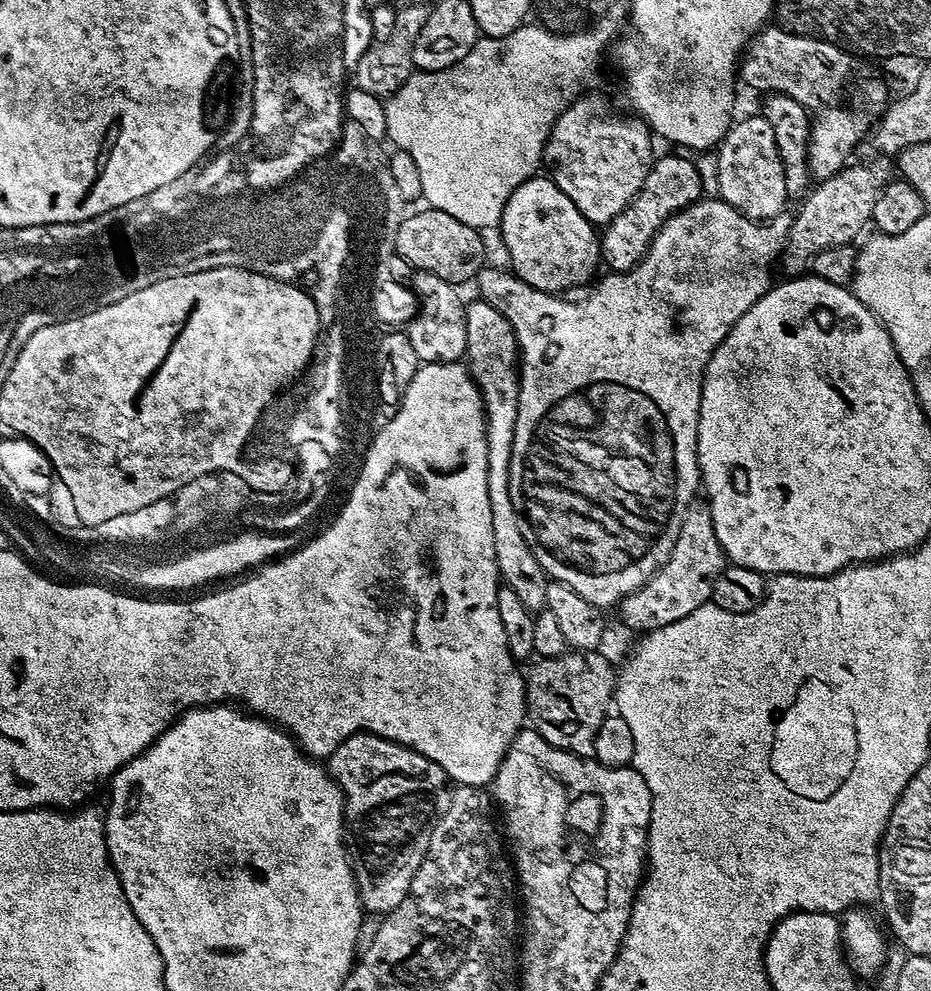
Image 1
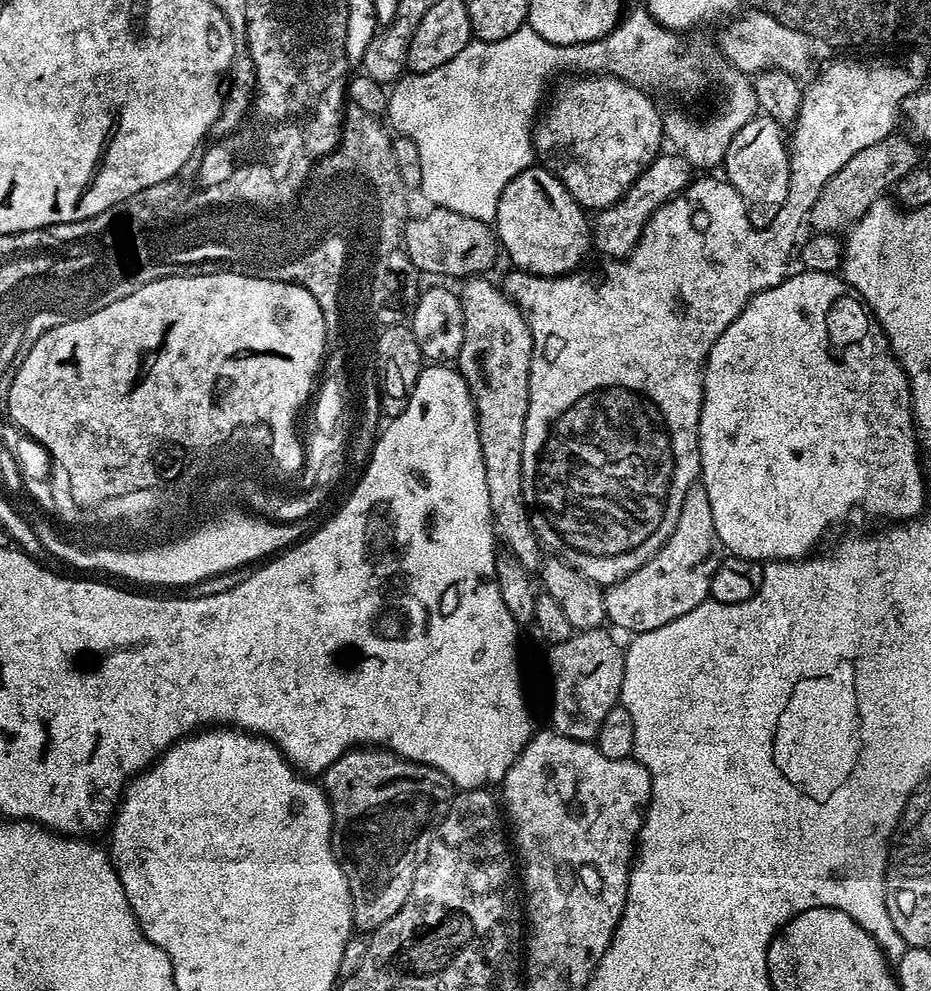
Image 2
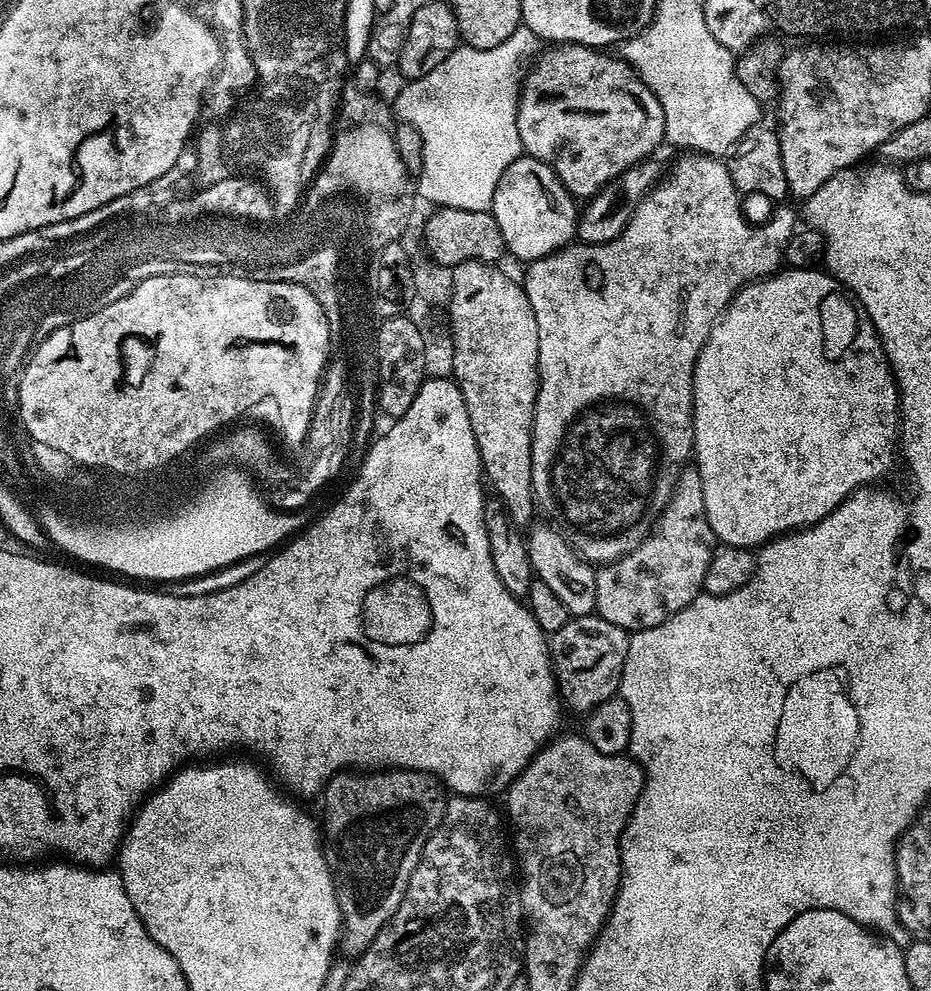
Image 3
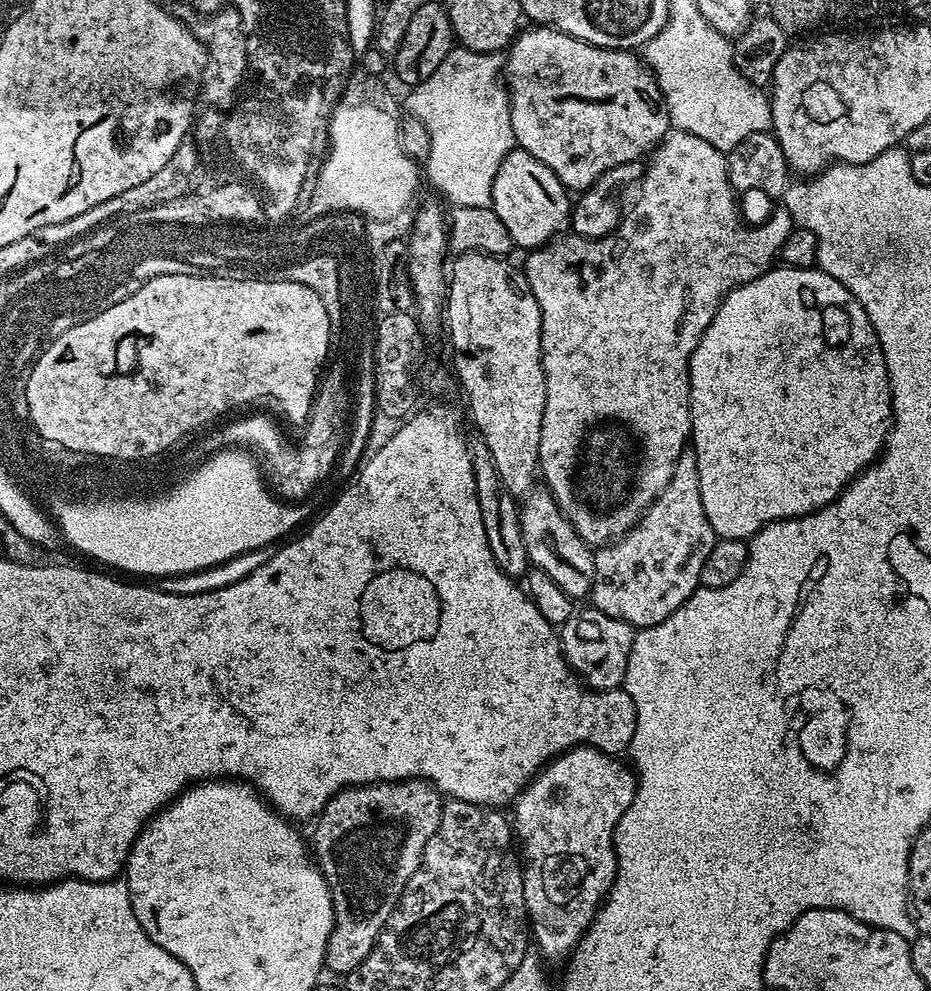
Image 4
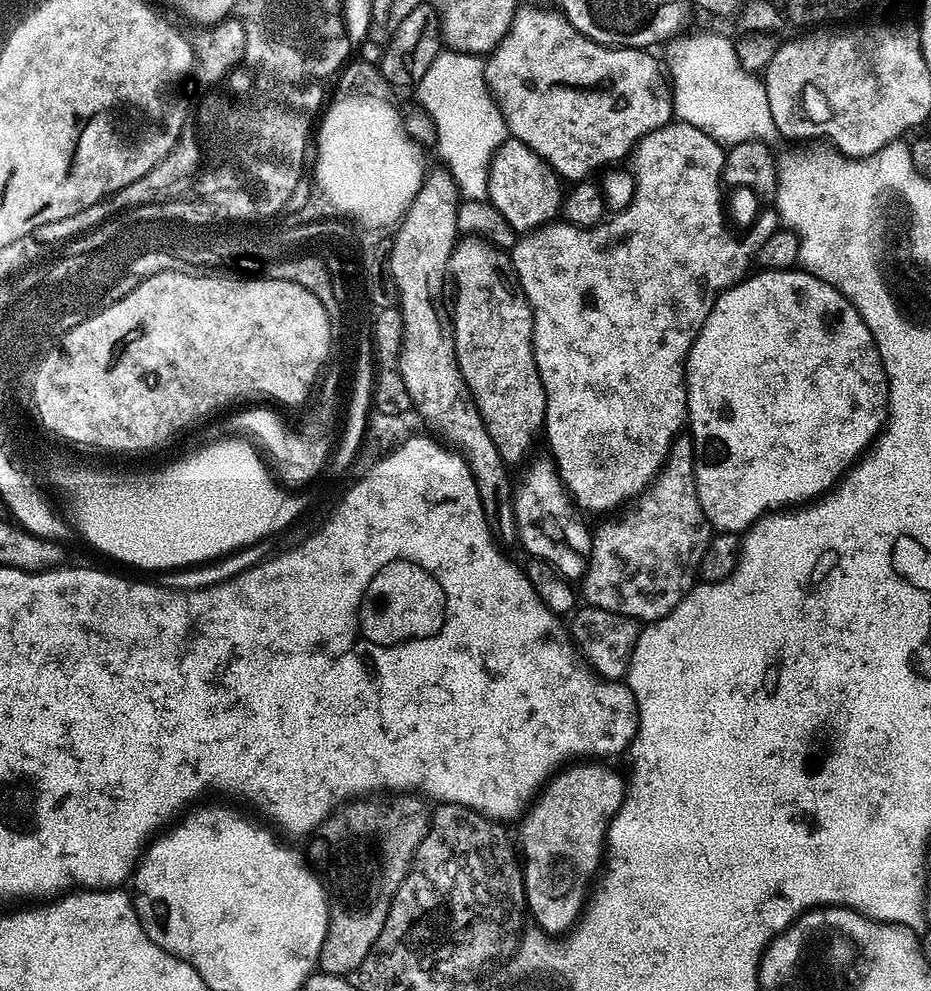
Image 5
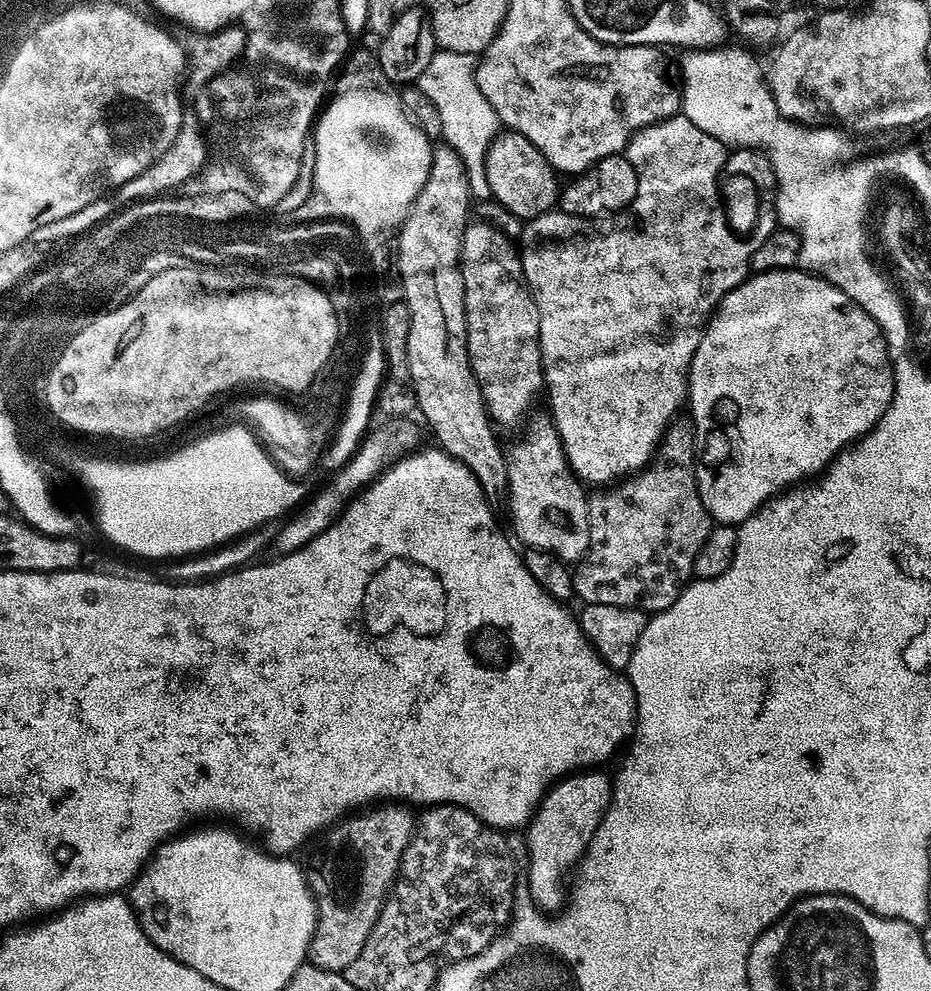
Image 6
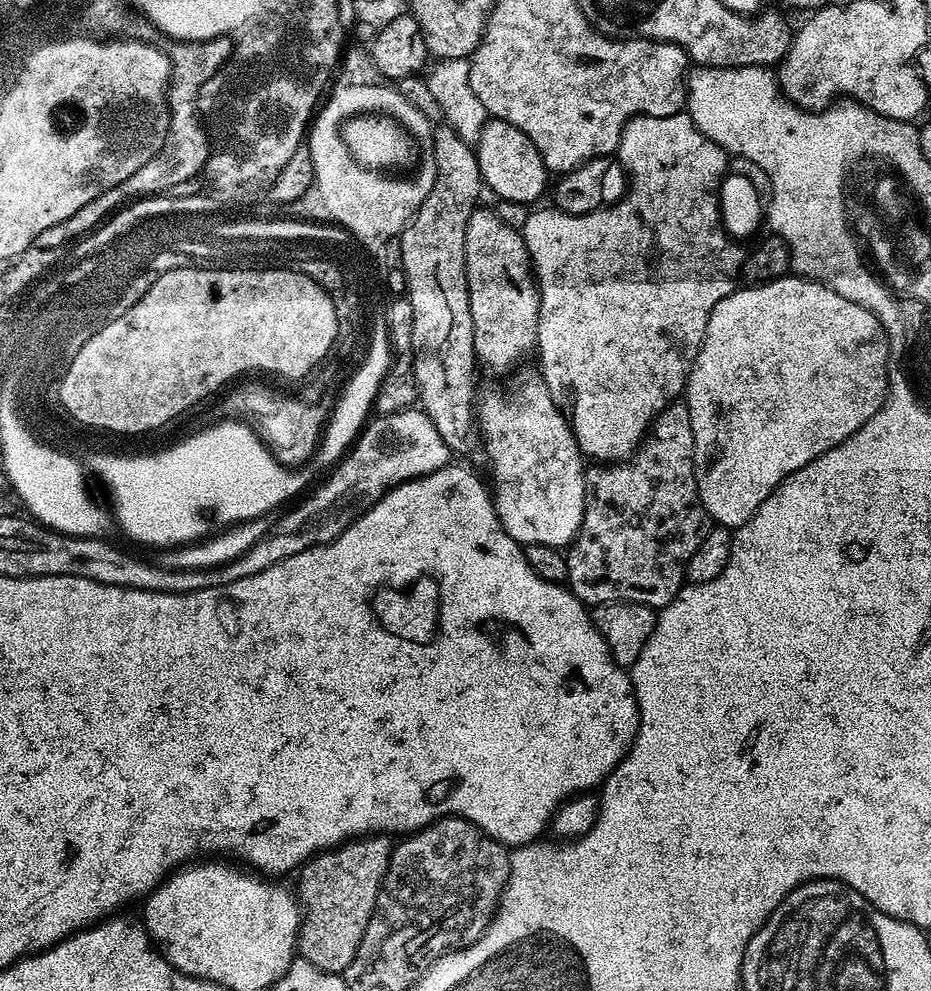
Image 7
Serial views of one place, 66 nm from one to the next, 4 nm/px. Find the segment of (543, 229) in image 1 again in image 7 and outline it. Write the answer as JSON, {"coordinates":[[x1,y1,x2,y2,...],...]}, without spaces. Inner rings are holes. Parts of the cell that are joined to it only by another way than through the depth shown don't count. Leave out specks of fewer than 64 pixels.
{"coordinates":[[490,118,475,140,476,161,480,167,481,181,501,201,509,204,523,204,532,206,536,199,544,192,548,184,550,173,548,167,542,162,534,142,518,130,518,126,510,126,510,122]]}

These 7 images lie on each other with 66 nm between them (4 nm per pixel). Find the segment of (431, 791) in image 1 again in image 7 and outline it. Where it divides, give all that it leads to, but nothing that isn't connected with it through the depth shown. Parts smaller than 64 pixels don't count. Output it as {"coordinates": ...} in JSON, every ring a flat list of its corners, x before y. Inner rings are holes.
{"coordinates":[[373,834,371,836,362,836,354,840,346,840,342,844,337,844,336,847,327,850,321,850,307,861,299,869,298,877,300,876,300,892,298,888,298,899,302,905,302,919,300,922,300,935,298,937,298,952,303,959,308,960,312,965,318,966,324,972,335,972,342,974,346,968,353,961,354,954,358,950,358,946,362,942,362,934,366,934,366,926,370,922,370,918,376,909,376,899,380,893,380,887,384,881,384,875,388,873,388,863,392,857,392,850,394,847,393,841,387,835]]}

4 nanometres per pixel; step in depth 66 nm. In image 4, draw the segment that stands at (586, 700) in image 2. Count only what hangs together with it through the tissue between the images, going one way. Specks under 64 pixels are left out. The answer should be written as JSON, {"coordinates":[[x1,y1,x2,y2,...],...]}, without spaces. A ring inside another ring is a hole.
{"coordinates":[[585,606,581,612,579,609,571,620,559,625,558,635,560,649,564,652,569,668,587,687,599,690,623,685,630,658,630,646,636,637,632,625,618,618,610,618,610,614,602,614,602,610]]}

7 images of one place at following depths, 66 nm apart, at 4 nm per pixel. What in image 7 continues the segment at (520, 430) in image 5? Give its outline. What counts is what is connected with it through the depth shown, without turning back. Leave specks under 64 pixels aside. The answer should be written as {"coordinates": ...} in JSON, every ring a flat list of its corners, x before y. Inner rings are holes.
{"coordinates":[[477,207,466,222,464,269,476,359,492,372,511,373,535,349,540,317,540,289,523,235,493,209]]}

